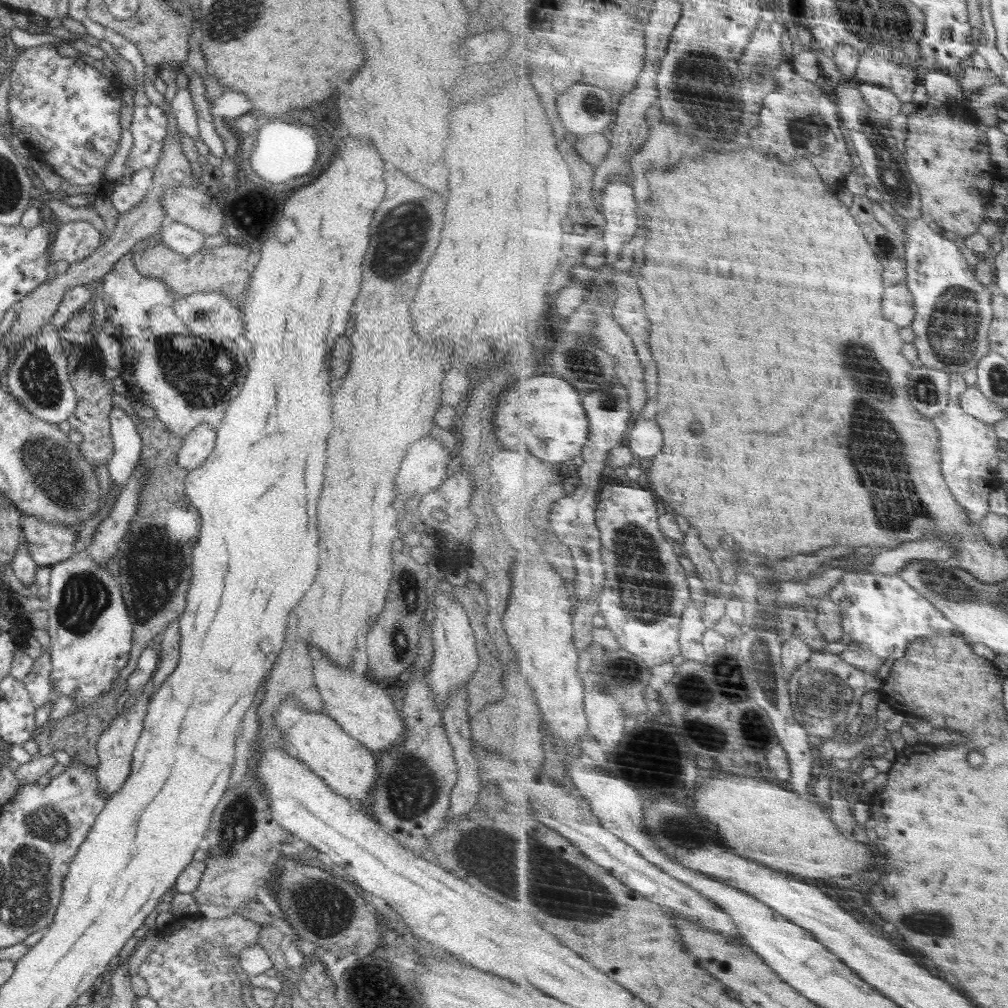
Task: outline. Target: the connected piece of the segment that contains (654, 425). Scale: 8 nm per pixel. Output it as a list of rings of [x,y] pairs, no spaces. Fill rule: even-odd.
[[[640,418],[630,430],[628,444],[636,455],[652,464],[650,458],[664,450],[664,430],[656,420]]]

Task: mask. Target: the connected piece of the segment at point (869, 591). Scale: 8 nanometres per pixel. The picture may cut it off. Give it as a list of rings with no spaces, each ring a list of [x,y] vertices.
[[[864,571],[848,573],[833,588],[833,601],[840,606],[844,630],[852,636],[852,646],[887,658],[893,662],[904,658],[910,644],[926,637],[954,636],[956,624],[944,612],[924,597],[900,574]]]

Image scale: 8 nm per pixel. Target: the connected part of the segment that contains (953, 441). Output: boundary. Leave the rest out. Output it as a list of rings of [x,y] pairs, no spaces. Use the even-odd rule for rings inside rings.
[[[964,373],[951,375],[948,408],[932,419],[942,433],[943,470],[956,499],[968,509],[975,525],[979,525],[991,512],[991,497],[1001,488],[998,468],[1005,459],[1006,444],[998,436],[994,425],[972,416],[964,409],[961,399],[969,389]]]

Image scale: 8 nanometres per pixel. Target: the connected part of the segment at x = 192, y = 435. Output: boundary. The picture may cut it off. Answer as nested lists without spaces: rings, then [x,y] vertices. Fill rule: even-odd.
[[[200,423],[186,434],[177,454],[179,466],[191,472],[201,466],[214,451],[217,428],[210,423]]]

